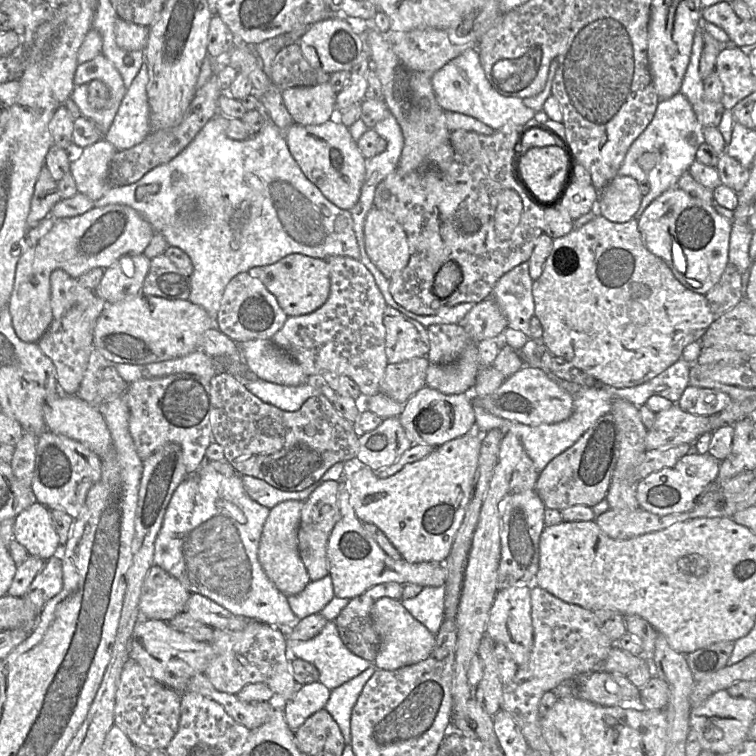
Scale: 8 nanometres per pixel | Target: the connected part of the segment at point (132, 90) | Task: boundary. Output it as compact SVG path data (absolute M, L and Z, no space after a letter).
M142 64L104 136L117 150L132 148L141 143L151 132L147 83L147 65Z

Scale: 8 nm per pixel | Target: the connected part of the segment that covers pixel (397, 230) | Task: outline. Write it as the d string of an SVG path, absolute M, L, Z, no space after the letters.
M372 207L364 221L367 255L389 280L409 261L407 236L402 226L387 212Z

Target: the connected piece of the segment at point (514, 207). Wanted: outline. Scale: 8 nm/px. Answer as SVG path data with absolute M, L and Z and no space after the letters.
M504 189L498 194L494 215L494 229L499 240L508 240L518 225L523 205L519 194L513 189Z

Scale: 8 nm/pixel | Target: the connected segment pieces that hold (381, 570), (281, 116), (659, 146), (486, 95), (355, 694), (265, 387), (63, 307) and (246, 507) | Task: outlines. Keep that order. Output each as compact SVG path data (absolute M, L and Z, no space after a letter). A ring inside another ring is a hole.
M347 474L338 482L339 519L332 529L327 543L327 561L329 575L332 578L334 596L353 599L379 584L396 582L413 583L424 587L444 585L447 572L444 563L427 561L409 563L404 559L389 557L366 532L350 503L349 481Z
M273 83L269 89L258 97L257 109L264 118L262 127L258 132L244 140L230 139L223 131L222 126L217 121L215 116L209 120L206 125L200 130L192 142L171 161L159 165L147 172L140 180L135 183L121 186L111 187L98 201L94 202L93 208L100 208L111 204L121 204L133 208L144 220L146 220L153 228L154 233L161 234L168 243L168 246L174 246L184 251L193 264L193 272L190 275L191 292L188 301L202 307L208 315L217 321L218 311L220 308L221 299L227 284L236 275L247 272L249 269L256 266L265 266L273 264L287 255L293 253L303 254L313 258L328 259L332 256L346 256L356 260L360 259L354 229L353 220L349 210L340 209L332 204L321 191L307 179L298 163L291 155L288 144L285 138L285 130L294 123L291 115L287 111L281 96L281 90ZM156 184L159 190L147 197L146 199L137 199L136 190L138 187Z
M677 93L670 99L659 101L652 121L631 144L618 170L618 175L630 176L638 183L649 183L650 190L642 197L639 209L634 216L635 219L639 220L653 200L677 186L681 175L689 170L691 164L696 160L696 152L704 142L703 126L699 123L692 105L683 94ZM645 152L659 153L658 163L649 171L642 170L637 163L638 157Z
M476 48L464 51L450 60L431 76L436 100L444 111L471 116L491 127L494 131L505 126L531 124L535 111L524 105L520 98L504 96L497 92L488 81Z
M371 665L358 676L332 690L328 702L324 707L340 727L345 745L351 744L352 709L356 704L364 685L373 676L376 670L377 668L374 665Z
M247 376L247 378L245 378L243 381L243 385L252 394L261 399L261 401L288 412L295 412L299 410L308 398L319 393L324 394L333 404L335 395L337 394L335 391L325 385L321 378L309 378L308 382L298 386L285 386L266 382L252 376Z
M56 269L50 275L51 307L54 319L66 314L80 303L89 303L94 299L94 290L83 287L77 279L64 270Z
M205 461L172 494L155 540L153 563L178 579L190 593L205 596L236 616L289 629L299 620L288 604L288 597L270 581L258 559L259 542L269 512L270 509L249 497L241 475L222 475Z

